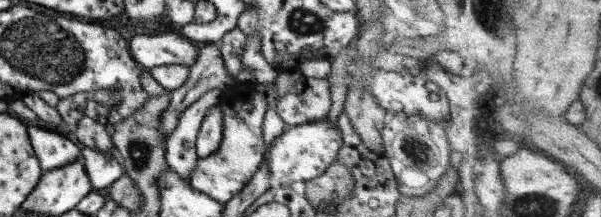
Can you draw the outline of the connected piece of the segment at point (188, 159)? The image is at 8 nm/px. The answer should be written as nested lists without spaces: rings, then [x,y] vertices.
[[[206,90],[196,101],[188,105],[178,117],[174,130],[164,140],[165,162],[172,171],[182,178],[189,178],[190,171],[198,159],[195,140],[204,112],[219,104],[222,90]]]

